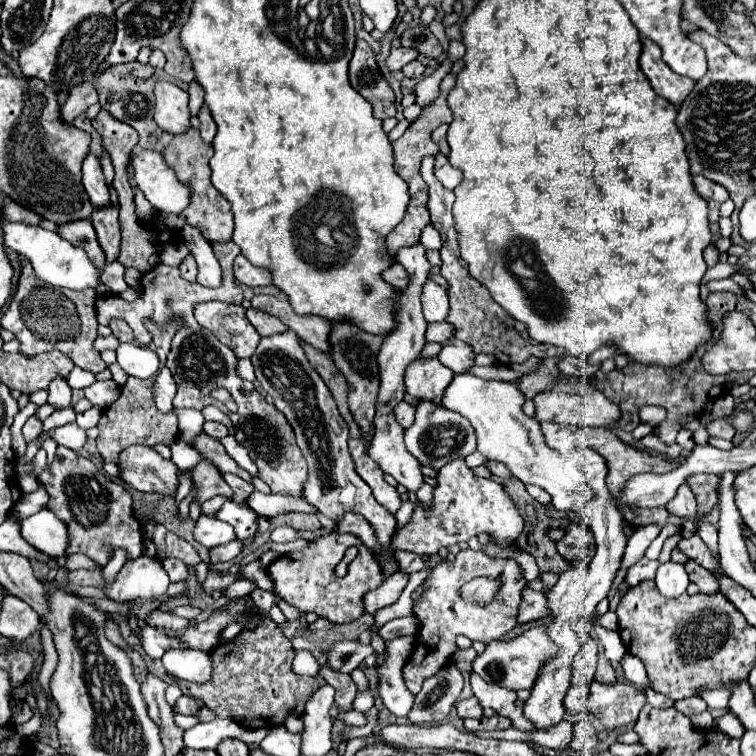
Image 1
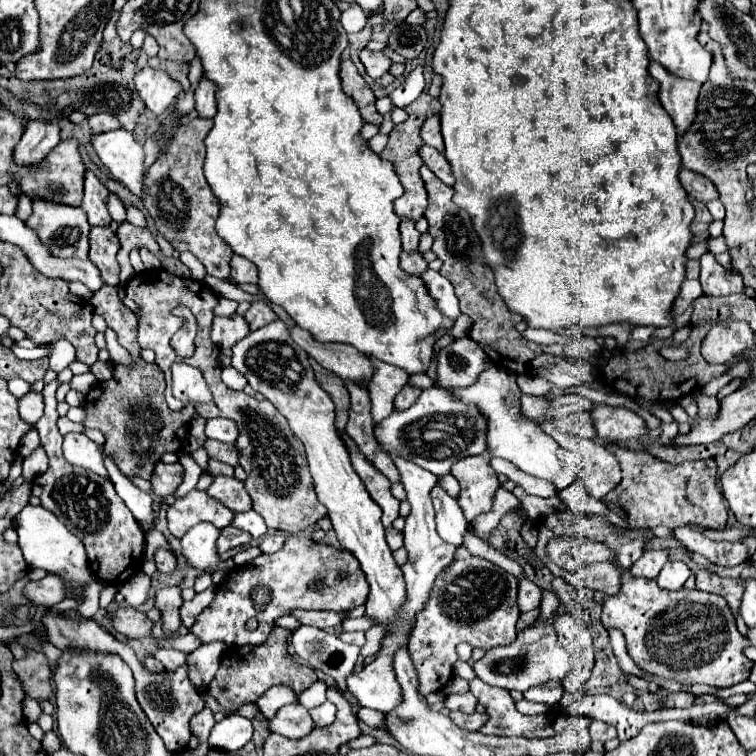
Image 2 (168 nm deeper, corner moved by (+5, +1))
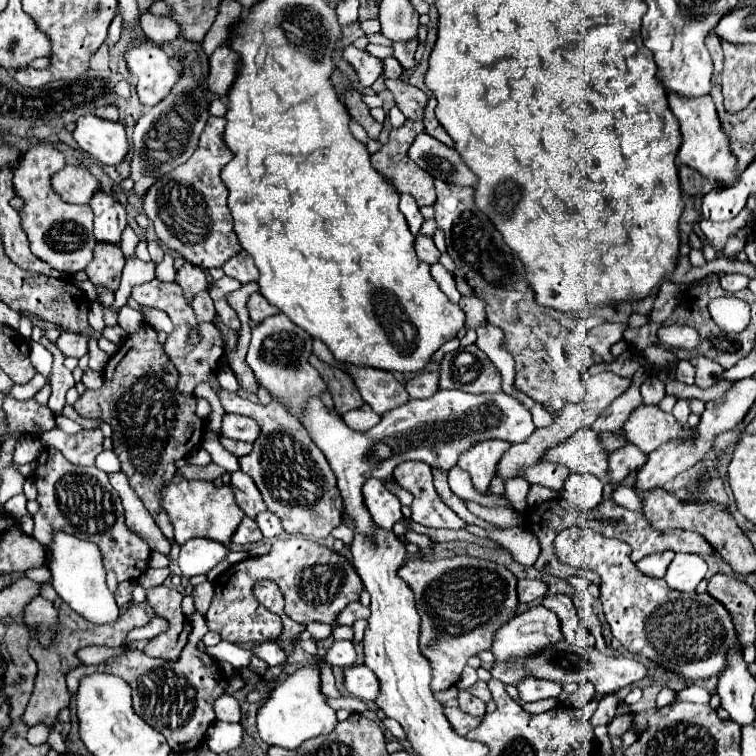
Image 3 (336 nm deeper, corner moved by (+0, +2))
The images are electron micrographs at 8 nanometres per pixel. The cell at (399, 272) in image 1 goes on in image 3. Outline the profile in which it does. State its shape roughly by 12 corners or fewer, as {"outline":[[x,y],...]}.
{"outline":[[416,237],[418,259],[432,265],[438,261],[440,251],[432,237]]}

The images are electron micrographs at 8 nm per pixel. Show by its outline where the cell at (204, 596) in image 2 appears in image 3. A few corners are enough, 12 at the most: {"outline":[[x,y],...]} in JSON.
{"outline":[[198,643],[178,661],[126,655],[98,665],[132,687],[134,713],[172,751],[202,745],[228,681]]}

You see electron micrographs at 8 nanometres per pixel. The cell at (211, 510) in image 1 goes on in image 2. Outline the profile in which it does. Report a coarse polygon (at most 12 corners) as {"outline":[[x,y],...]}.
{"outline":[[193,490],[167,508],[167,526],[181,538],[199,522],[231,524],[233,510]]}

